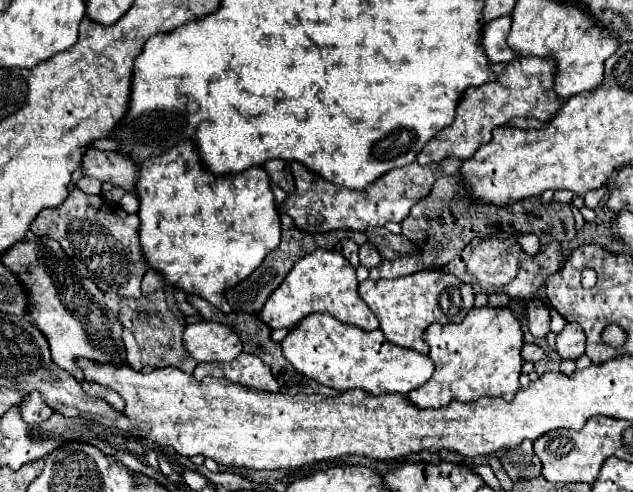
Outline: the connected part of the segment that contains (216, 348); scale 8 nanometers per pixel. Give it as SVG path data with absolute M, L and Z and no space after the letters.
M196 322L186 326L184 348L196 362L232 362L242 354L242 342L236 332L218 322Z

